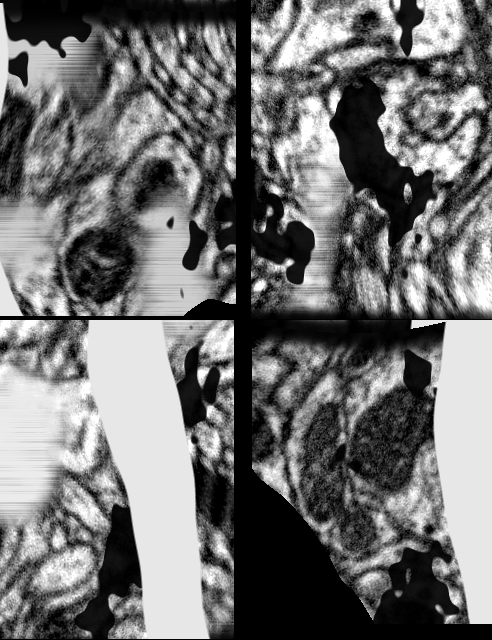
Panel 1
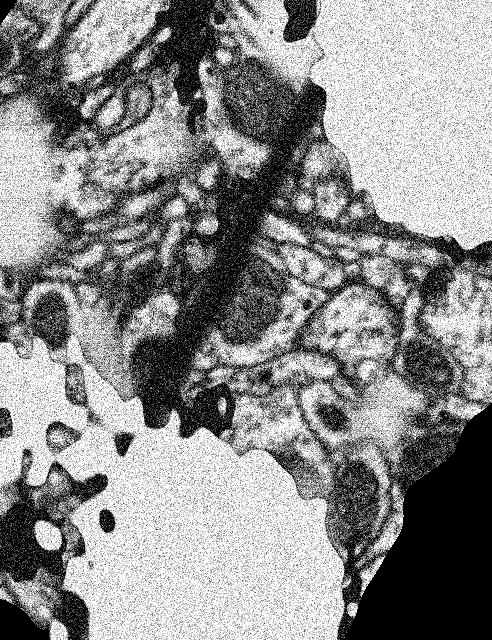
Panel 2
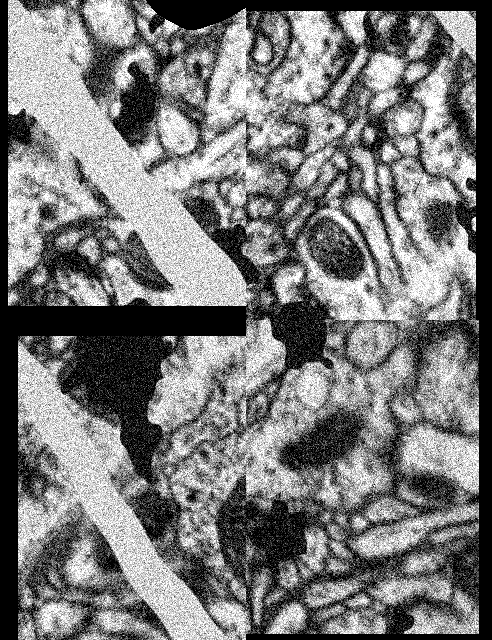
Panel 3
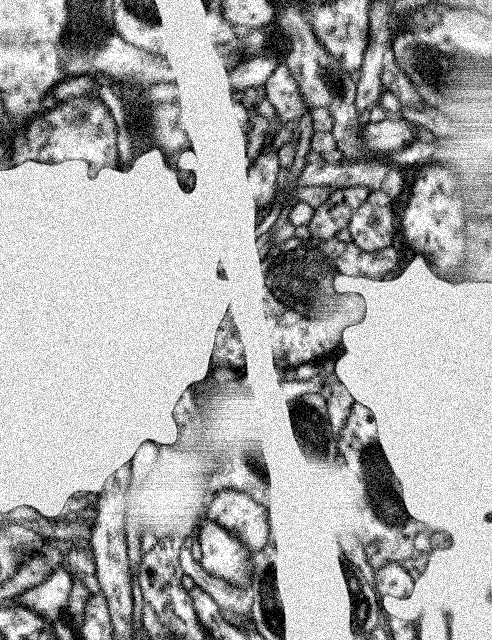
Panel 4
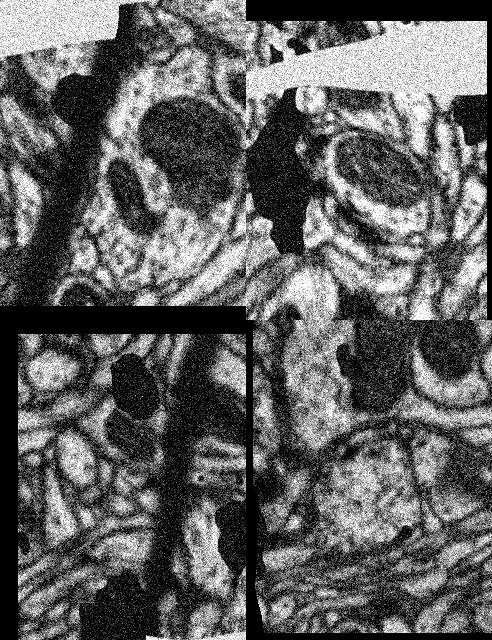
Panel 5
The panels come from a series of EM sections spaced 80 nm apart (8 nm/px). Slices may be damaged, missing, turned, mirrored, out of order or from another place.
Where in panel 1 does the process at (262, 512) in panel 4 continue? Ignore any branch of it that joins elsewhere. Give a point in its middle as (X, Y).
(145, 115)

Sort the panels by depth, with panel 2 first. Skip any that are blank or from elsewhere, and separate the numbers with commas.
2, 3, 1, 4, 5

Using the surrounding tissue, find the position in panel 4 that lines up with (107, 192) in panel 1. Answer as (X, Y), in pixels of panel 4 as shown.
(263, 549)

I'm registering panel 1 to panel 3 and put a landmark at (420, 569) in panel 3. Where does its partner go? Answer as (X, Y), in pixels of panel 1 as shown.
(45, 628)

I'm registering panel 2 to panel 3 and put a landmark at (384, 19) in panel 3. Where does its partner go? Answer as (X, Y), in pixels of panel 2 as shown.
(230, 161)

